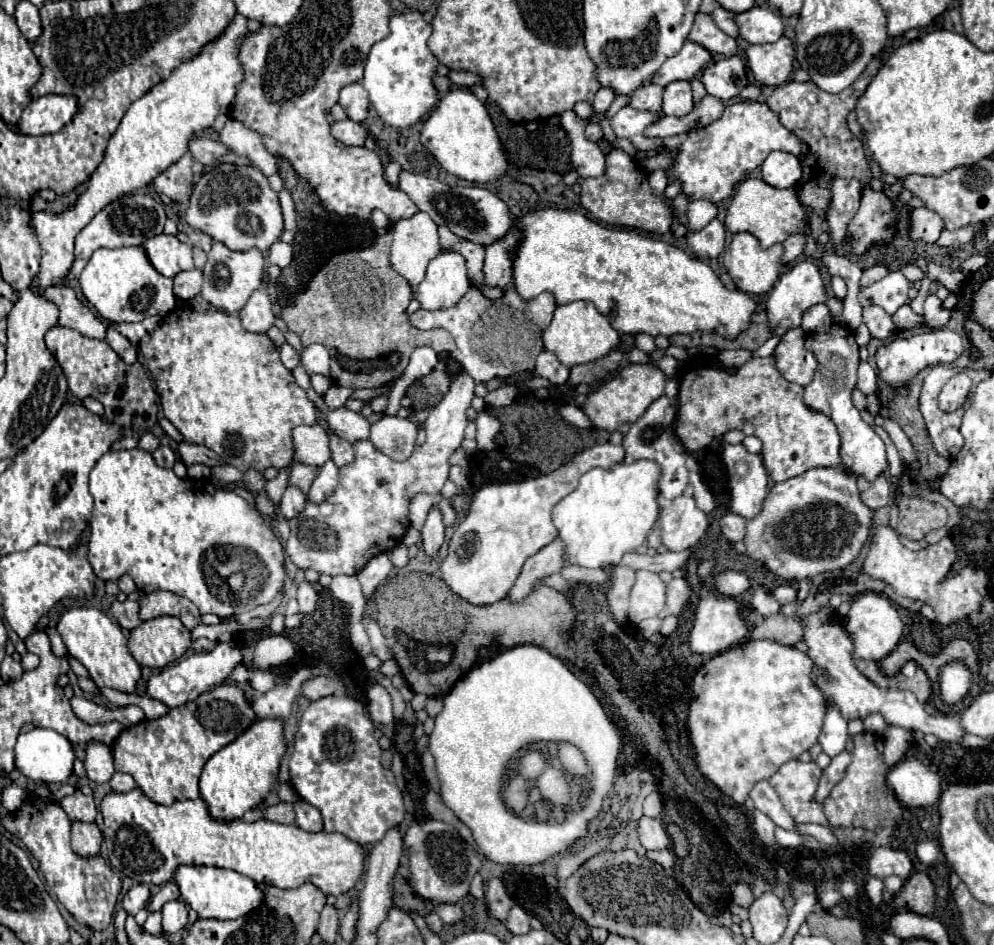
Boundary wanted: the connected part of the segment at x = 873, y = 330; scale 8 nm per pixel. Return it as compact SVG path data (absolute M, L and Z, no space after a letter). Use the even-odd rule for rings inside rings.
M880 306L864 308L864 324L868 326L872 338L878 338L878 340L888 340L896 330L890 314L886 314Z

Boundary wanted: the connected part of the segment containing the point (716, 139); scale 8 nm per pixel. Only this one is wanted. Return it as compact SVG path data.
M738 100L730 106L726 106L722 118L716 122L698 128L698 130L688 130L684 134L676 134L672 138L648 138L644 130L656 122L656 118L662 118L662 110L658 112L640 112L634 110L632 106L624 106L614 118L612 118L612 128L618 138L628 138L634 146L636 152L672 152L674 162L670 168L666 168L668 180L680 180L682 182L682 194L692 200L708 200L712 204L722 204L726 202L734 186L746 178L752 170L762 166L764 158L772 150L784 150L792 152L796 156L802 156L808 152L808 146L804 146L790 130L786 130L778 114L772 112L766 104L760 102L750 102L750 100Z

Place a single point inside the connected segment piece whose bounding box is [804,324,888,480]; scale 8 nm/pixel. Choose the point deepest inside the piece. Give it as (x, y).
(863, 451)

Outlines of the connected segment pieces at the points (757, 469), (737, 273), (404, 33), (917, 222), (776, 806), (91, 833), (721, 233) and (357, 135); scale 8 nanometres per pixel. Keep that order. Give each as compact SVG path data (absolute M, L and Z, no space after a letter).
M728 444L722 458L732 488L732 512L754 518L768 492L768 474L760 454L750 454L742 444Z
M740 232L724 252L724 266L740 292L766 294L780 276L780 254L782 244L762 250L752 234Z
M406 10L390 18L390 36L374 44L370 50L362 86L366 88L378 116L394 128L408 128L416 124L438 102L432 78L436 76L440 62L426 46L430 34L432 28L424 22L424 14L418 10Z
M914 208L910 212L910 236L912 240L936 242L944 230L944 220L940 214L928 208Z
M760 780L756 782L756 786L750 790L750 798L754 802L754 808L760 810L762 814L770 816L774 820L776 826L786 828L786 830L794 830L794 820L792 816L784 810L784 806L780 804L778 794L774 792L774 788L770 786L768 780Z
M72 822L72 850L78 856L96 856L100 852L102 832L96 824Z
M712 220L700 232L692 232L686 238L688 238L688 248L698 258L718 258L720 252L724 250L726 230L720 220Z
M352 120L330 124L330 134L344 146L364 146L364 138L366 138L366 130L362 128L362 124Z

